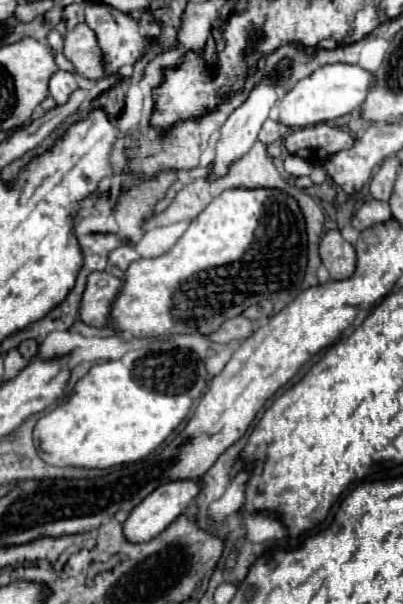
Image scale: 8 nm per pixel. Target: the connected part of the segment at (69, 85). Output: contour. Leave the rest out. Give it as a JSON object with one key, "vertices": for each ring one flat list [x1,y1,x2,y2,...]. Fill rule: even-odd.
{"vertices":[[58,71,50,79,50,95,54,97,54,101,58,105,64,105,76,89,78,89,78,83,76,83,76,77,72,73]]}

